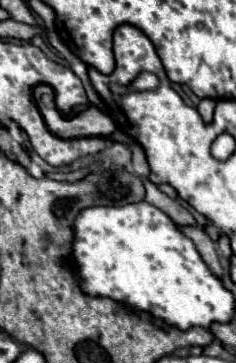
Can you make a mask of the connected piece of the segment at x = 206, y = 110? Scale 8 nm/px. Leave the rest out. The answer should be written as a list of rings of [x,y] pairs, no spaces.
[[[205,98],[205,100],[201,100],[201,102],[197,104],[197,112],[201,114],[201,118],[203,118],[205,122],[211,122],[211,120],[213,120],[213,108],[215,108],[215,102],[213,102],[211,98]]]

